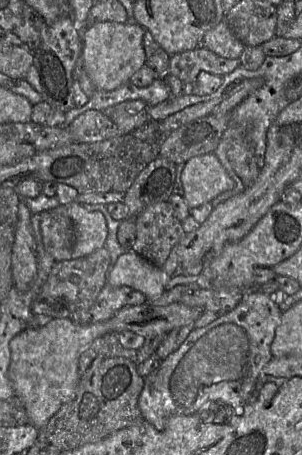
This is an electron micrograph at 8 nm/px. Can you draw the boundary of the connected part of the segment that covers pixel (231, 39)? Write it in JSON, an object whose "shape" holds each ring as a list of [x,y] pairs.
{"shape":[[[225,19],[205,33],[202,46],[228,59],[238,59],[245,48]]]}

